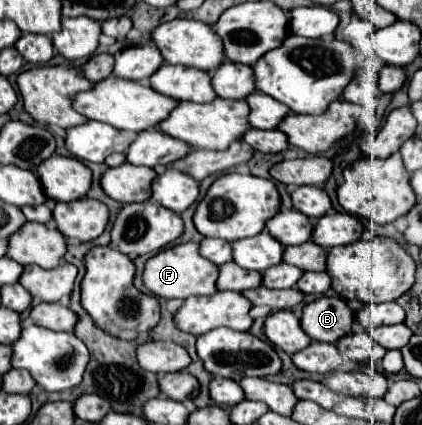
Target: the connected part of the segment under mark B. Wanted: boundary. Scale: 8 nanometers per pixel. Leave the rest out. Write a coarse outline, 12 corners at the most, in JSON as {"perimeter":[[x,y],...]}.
{"perimeter":[[340,297],[304,305],[300,325],[314,341],[352,333],[354,311]]}

